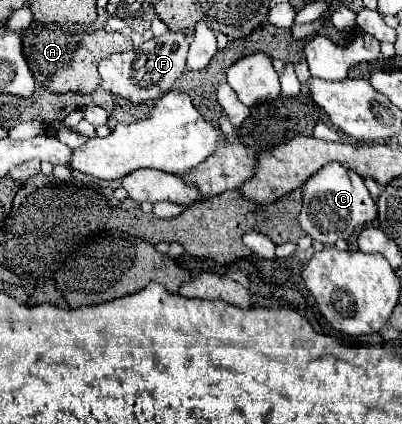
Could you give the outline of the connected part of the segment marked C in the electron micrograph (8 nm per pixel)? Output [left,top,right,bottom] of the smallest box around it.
[299,163,377,245]

